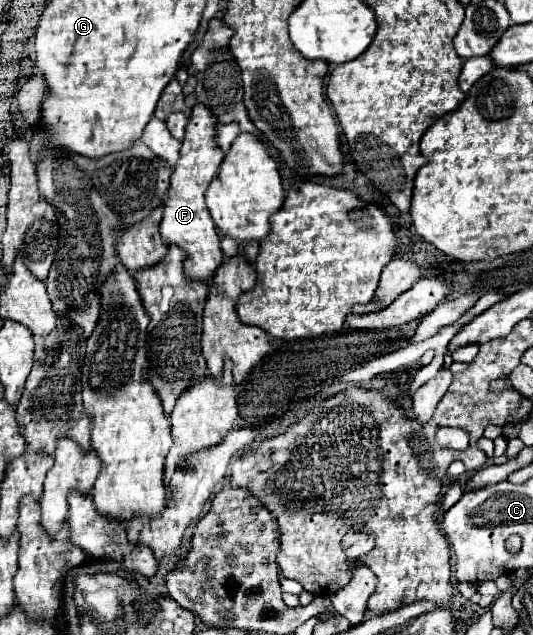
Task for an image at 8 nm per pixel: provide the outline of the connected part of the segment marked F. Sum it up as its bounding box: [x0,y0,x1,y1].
[160,104,224,280]

